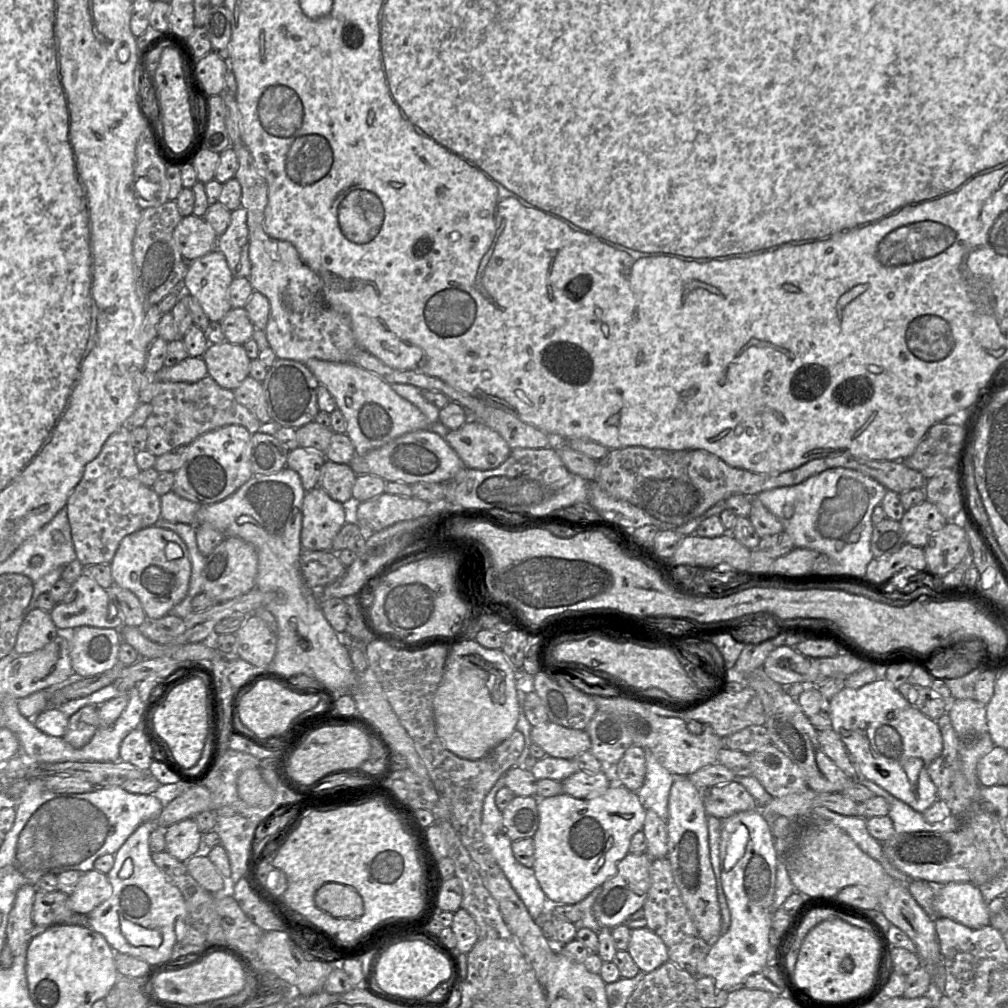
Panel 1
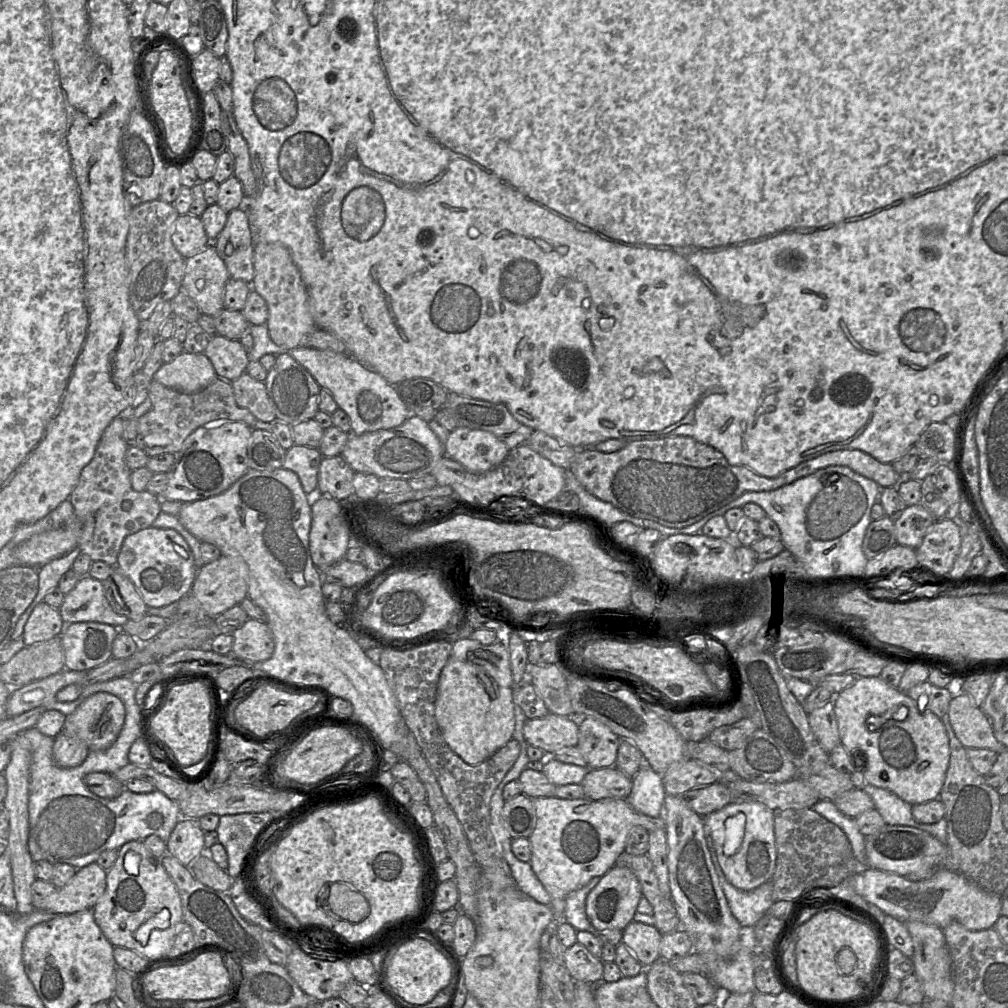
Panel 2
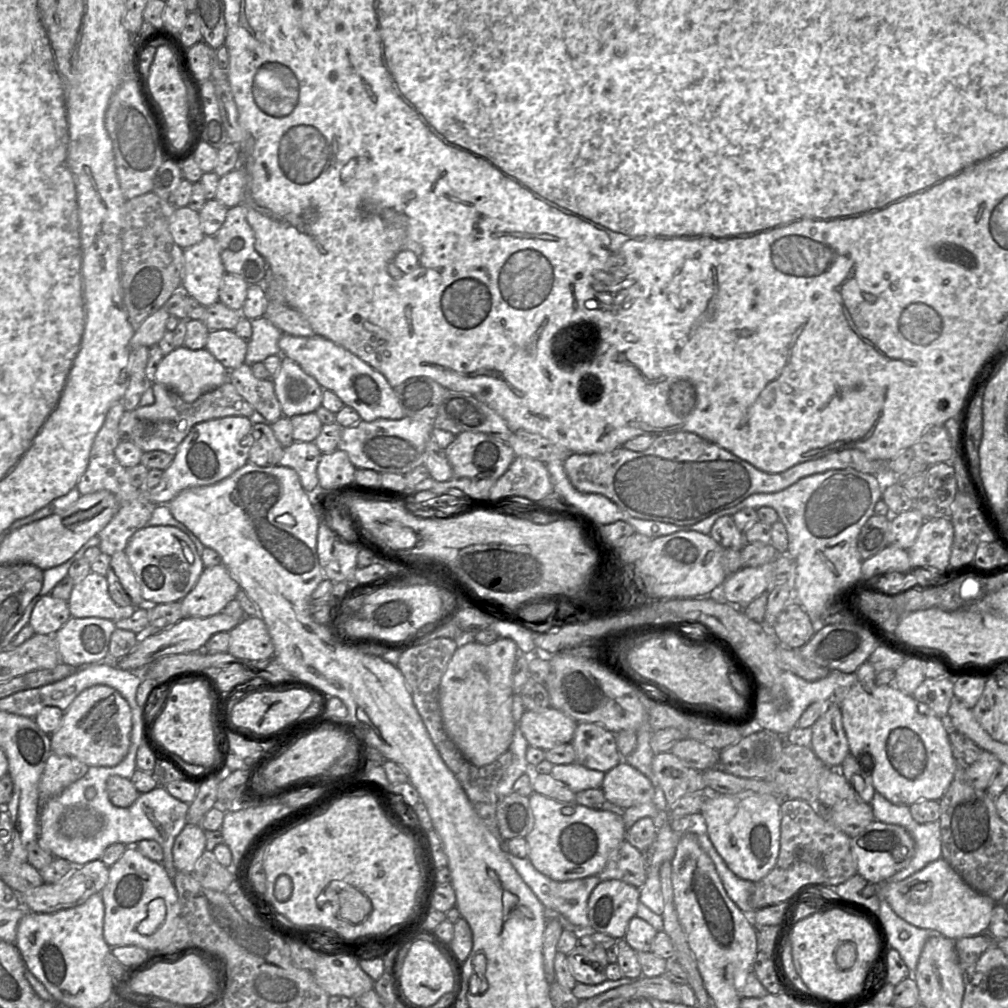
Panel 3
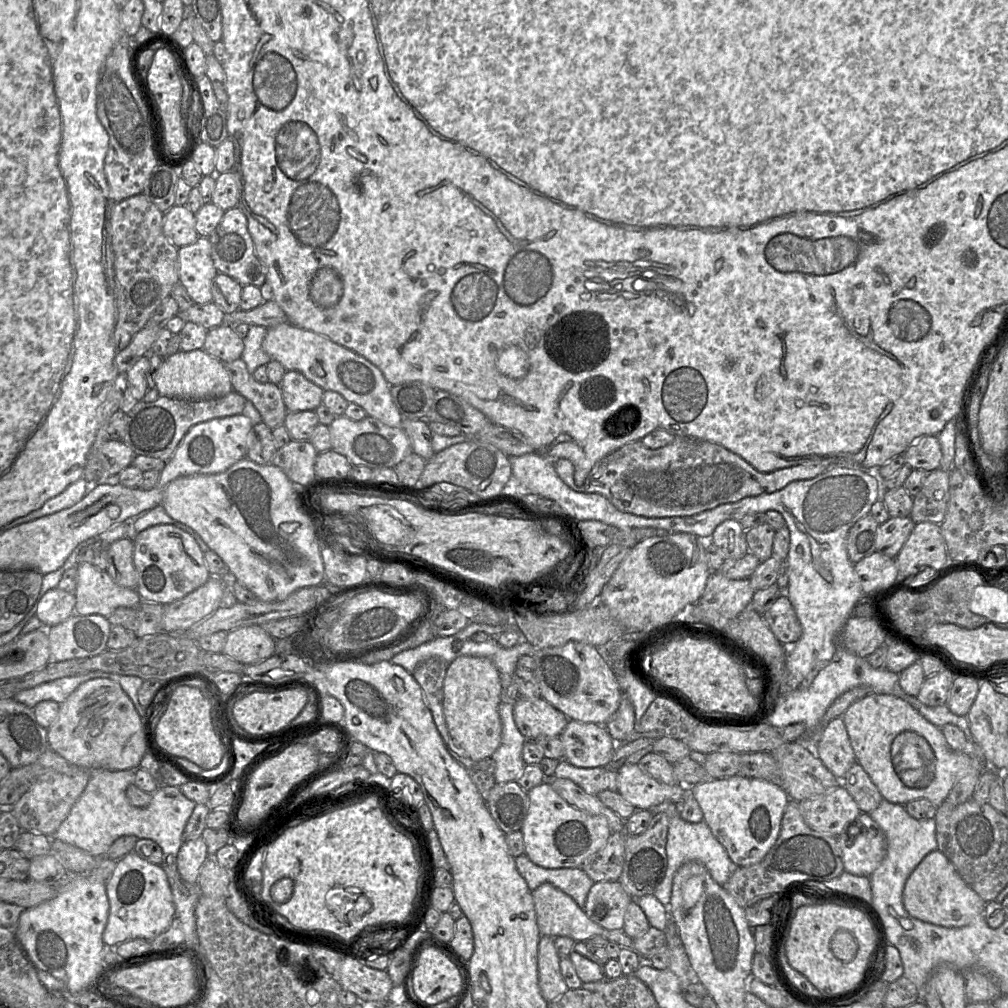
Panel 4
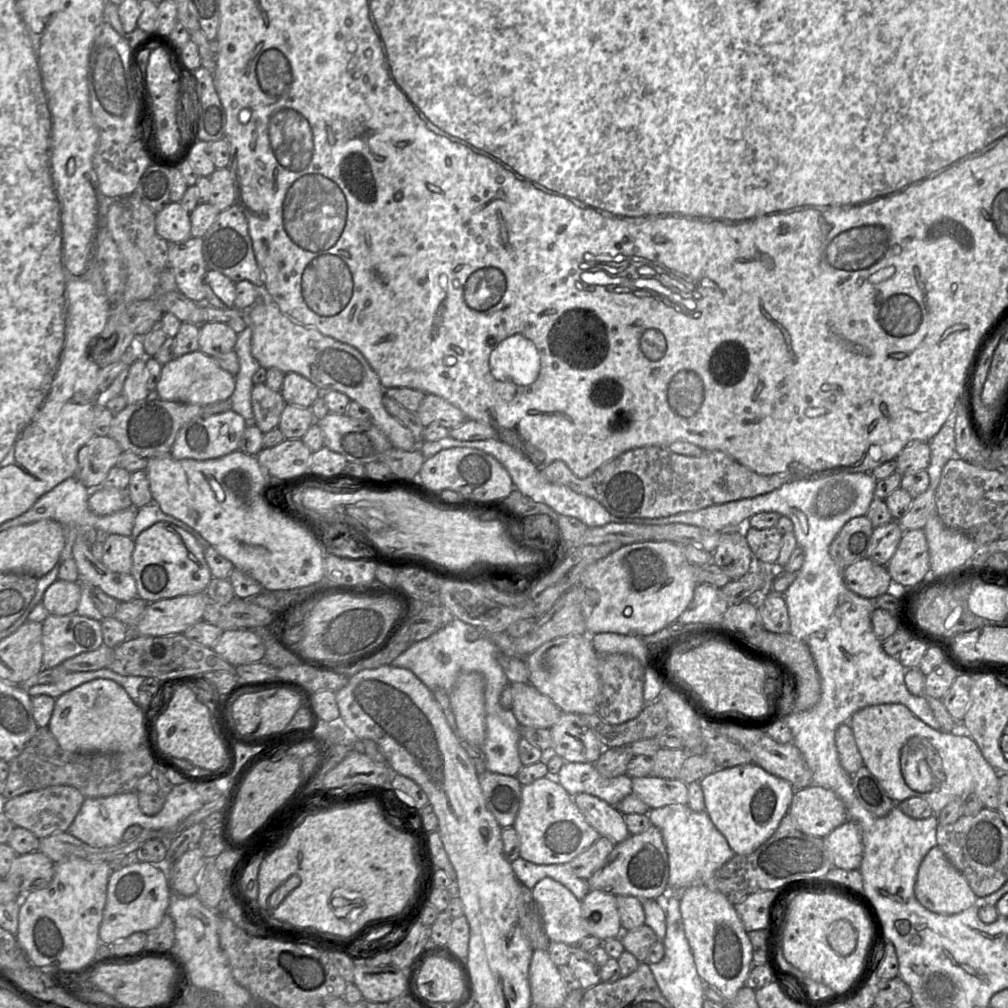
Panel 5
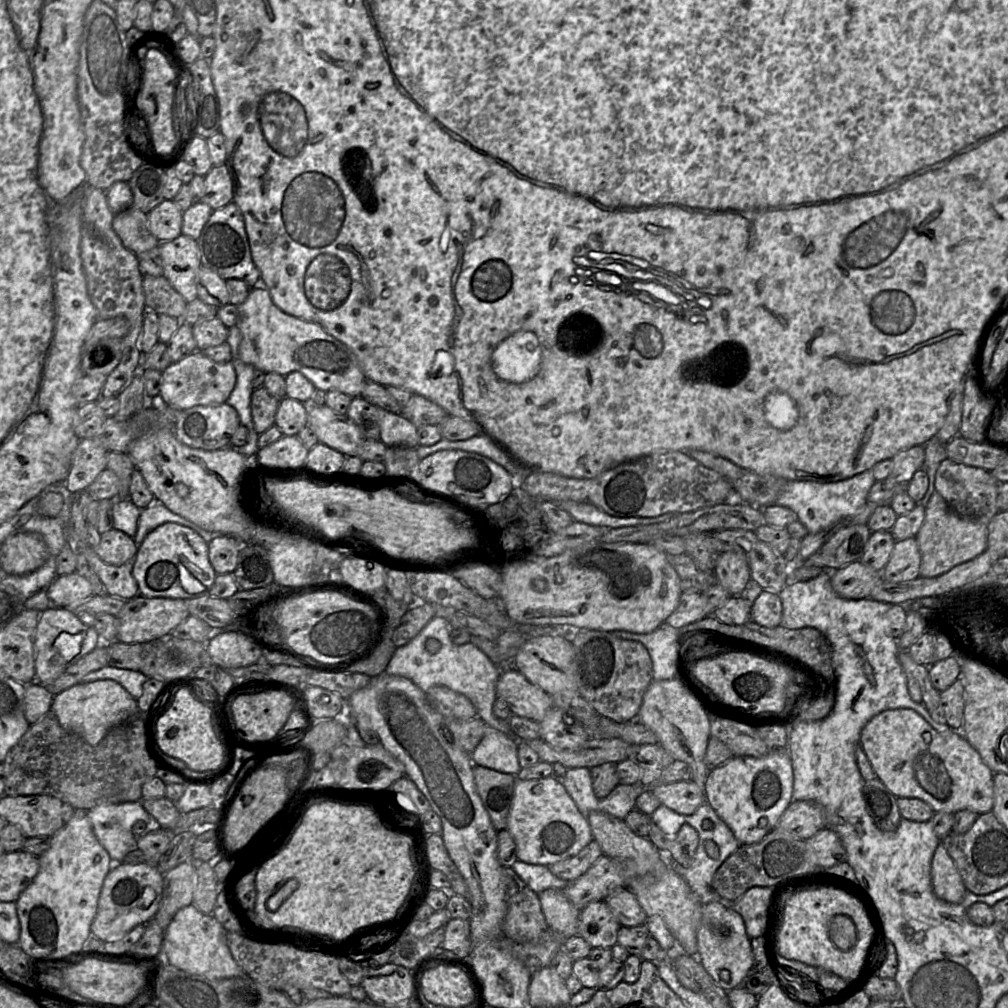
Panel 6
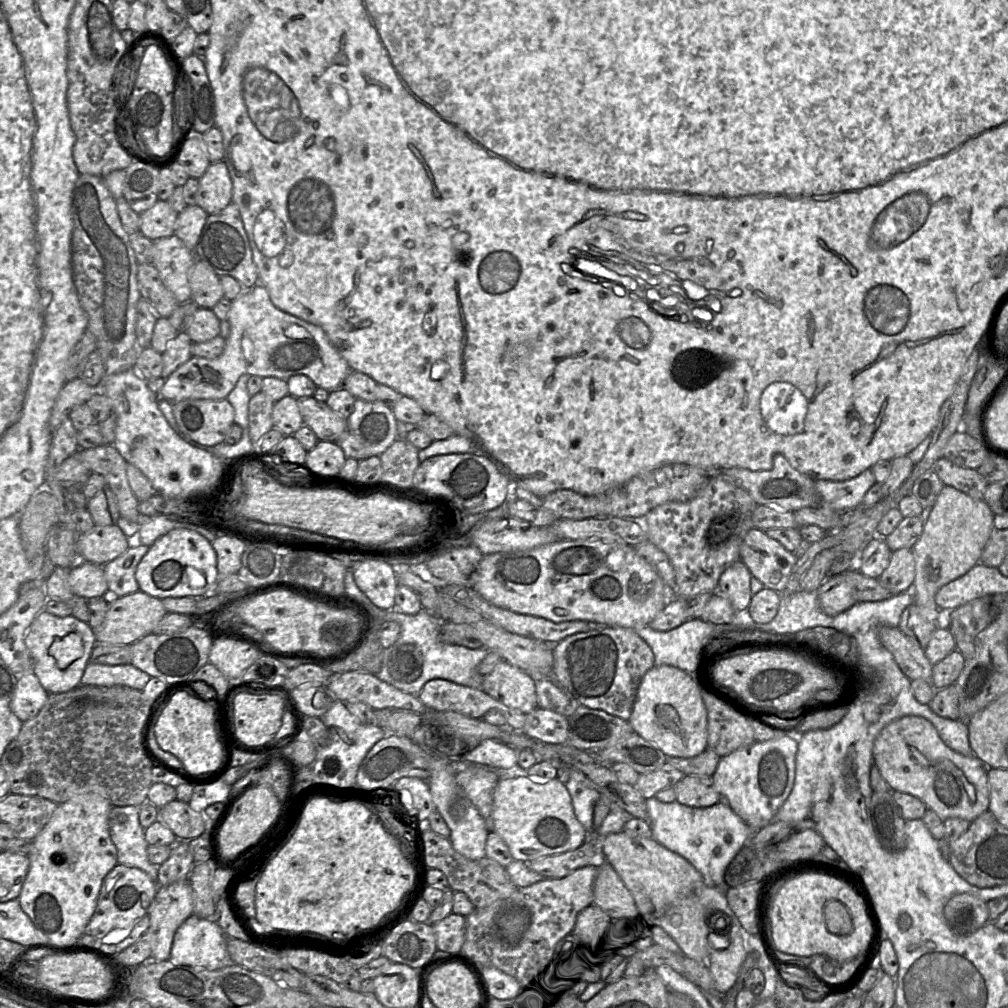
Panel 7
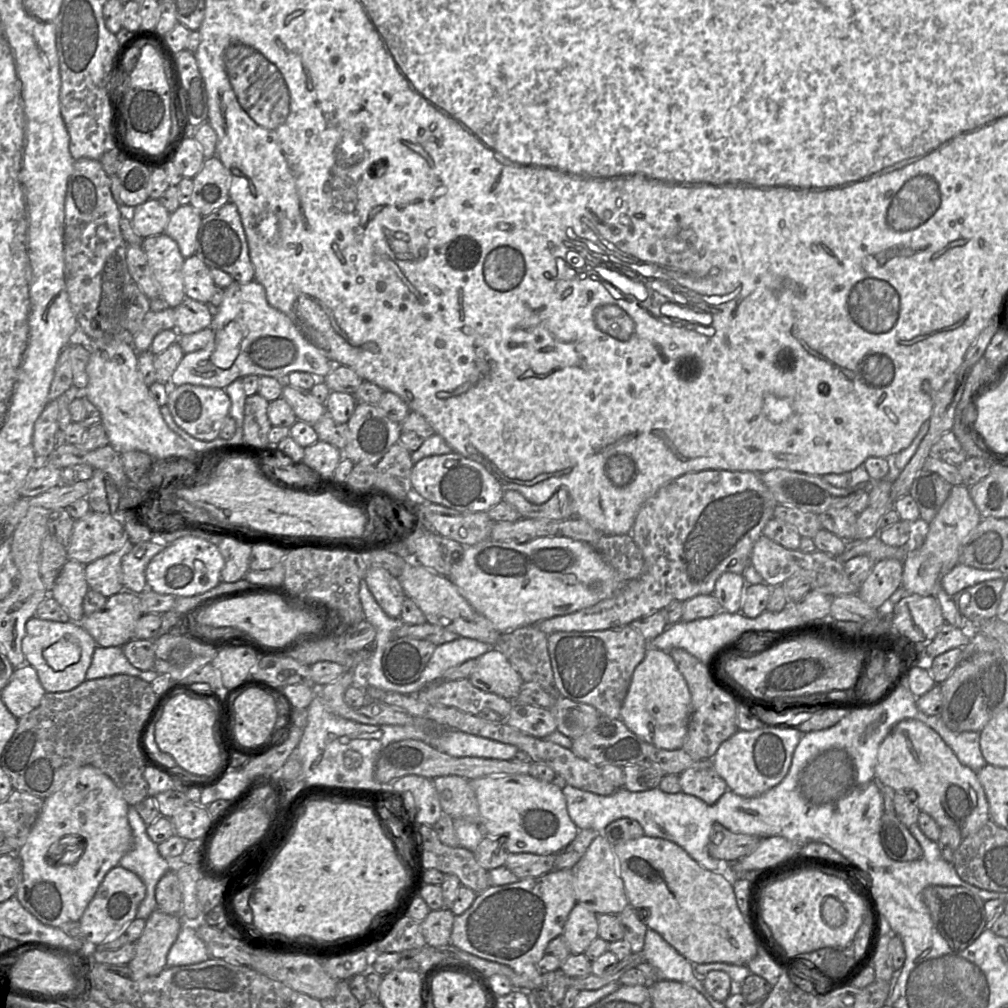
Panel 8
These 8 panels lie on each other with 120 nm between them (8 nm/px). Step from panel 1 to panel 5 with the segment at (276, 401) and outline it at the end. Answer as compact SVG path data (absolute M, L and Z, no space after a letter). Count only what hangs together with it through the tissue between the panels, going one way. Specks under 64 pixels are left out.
M294 372L285 374L280 393L286 404L309 408L321 395L321 391L316 385Z

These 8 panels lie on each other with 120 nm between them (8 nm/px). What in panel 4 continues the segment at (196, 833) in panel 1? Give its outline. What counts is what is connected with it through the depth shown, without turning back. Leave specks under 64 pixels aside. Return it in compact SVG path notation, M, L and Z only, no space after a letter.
M202 837L184 841L177 855L181 878L190 884L197 884L200 870L207 859L207 845Z

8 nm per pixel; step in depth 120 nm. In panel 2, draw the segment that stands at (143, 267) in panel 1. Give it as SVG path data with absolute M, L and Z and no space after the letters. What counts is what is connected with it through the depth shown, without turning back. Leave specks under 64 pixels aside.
M160 199L142 203L131 210L126 241L129 302L141 322L145 322L159 304L171 301L182 290L186 259L172 242L173 227L178 216L172 203Z

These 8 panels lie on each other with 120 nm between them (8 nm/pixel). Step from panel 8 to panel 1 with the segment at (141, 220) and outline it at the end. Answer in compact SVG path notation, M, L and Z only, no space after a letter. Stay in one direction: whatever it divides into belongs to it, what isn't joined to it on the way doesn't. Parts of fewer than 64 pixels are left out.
M183 216L173 238L186 261L194 261L216 249L218 235L202 217Z

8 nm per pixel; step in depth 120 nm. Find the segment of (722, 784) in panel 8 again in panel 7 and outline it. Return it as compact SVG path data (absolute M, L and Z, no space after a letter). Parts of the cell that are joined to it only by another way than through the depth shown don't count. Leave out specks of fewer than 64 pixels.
M685 775L673 789L675 801L693 808L709 807L721 800L712 776Z

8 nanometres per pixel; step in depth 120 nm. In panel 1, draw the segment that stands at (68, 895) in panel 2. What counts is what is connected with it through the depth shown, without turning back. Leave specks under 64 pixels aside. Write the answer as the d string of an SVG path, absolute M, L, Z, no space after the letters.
M96 869L83 873L75 890L68 897L68 906L74 913L89 915L111 897L112 885L107 874Z

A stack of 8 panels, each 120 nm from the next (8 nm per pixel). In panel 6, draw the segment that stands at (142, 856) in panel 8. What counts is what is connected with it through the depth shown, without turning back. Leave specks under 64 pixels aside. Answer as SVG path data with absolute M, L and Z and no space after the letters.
M141 801L101 804L87 813L95 836L114 863L122 863L129 852L138 849L137 838L132 833L136 821L155 825Z

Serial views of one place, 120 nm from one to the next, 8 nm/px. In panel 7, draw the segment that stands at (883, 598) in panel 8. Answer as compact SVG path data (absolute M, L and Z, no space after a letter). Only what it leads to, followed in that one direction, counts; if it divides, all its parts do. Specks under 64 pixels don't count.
M911 548L892 551L888 566L877 579L892 595L911 590L915 578L915 566Z

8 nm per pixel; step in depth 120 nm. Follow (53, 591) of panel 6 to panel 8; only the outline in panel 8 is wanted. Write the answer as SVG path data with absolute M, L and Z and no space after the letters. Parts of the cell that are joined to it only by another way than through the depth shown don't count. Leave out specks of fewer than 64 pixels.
M127 539L117 551L85 565L89 589L107 598L121 592L124 589L121 561L133 546L134 544Z

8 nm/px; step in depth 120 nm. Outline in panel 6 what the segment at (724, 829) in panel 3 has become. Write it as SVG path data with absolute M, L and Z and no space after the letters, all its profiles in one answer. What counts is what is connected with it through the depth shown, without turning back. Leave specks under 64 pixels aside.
M787 748L772 750L769 754L760 758L733 756L724 764L709 771L704 788L705 802L726 823L740 845L757 843L776 828L780 817L792 802L792 793L793 770Z

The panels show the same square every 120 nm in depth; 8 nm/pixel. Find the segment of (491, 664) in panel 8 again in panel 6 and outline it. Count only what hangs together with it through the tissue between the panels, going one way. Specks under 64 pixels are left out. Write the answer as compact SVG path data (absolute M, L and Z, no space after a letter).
M502 669L496 683L496 698L505 700L513 715L540 723L553 708L552 698L529 682L517 669Z

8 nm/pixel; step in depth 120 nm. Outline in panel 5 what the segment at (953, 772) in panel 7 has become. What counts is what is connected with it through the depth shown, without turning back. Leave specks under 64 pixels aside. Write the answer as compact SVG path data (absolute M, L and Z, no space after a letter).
M903 704L865 707L852 715L849 725L864 766L877 778L895 804L912 797L919 797L924 799L936 814L954 799L965 798L968 794L975 793L985 808L997 810L999 778L996 776L996 770L985 760L969 735L934 730Z

